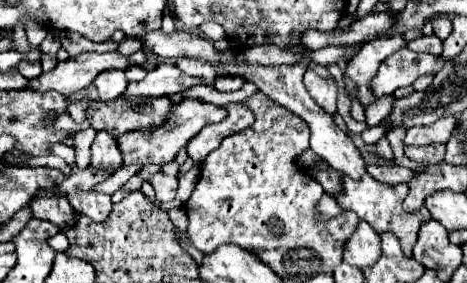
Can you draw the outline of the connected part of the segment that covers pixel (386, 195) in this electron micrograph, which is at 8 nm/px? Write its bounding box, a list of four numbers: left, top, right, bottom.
[337,174,431,256]

